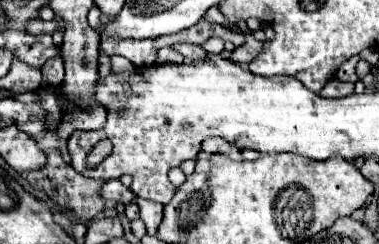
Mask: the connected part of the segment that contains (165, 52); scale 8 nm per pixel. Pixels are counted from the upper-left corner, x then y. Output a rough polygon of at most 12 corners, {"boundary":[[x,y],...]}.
{"boundary":[[162,47],[156,63],[182,63],[184,57],[174,47]]}

